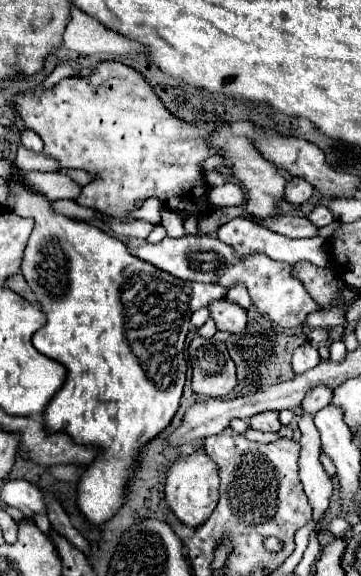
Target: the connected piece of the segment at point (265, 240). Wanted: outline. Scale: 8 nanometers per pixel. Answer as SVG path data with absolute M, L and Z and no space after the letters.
M237 217L229 223L225 223L219 231L217 231L217 237L231 245L237 255L243 255L243 257L249 257L249 255L257 255L257 253L263 253L267 255L269 259L273 261L285 261L289 265L295 265L299 261L309 261L313 265L319 265L319 267L329 267L329 253L327 253L327 241L323 237L311 237L311 239L289 239L289 237L283 237L283 235L277 235L273 231L267 231L265 227L261 227L259 223L255 223L253 219L247 219L247 217Z

